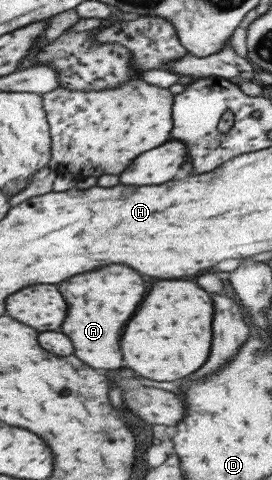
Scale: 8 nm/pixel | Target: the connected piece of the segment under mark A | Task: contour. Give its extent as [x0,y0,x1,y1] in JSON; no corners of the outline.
[56,264,144,370]

